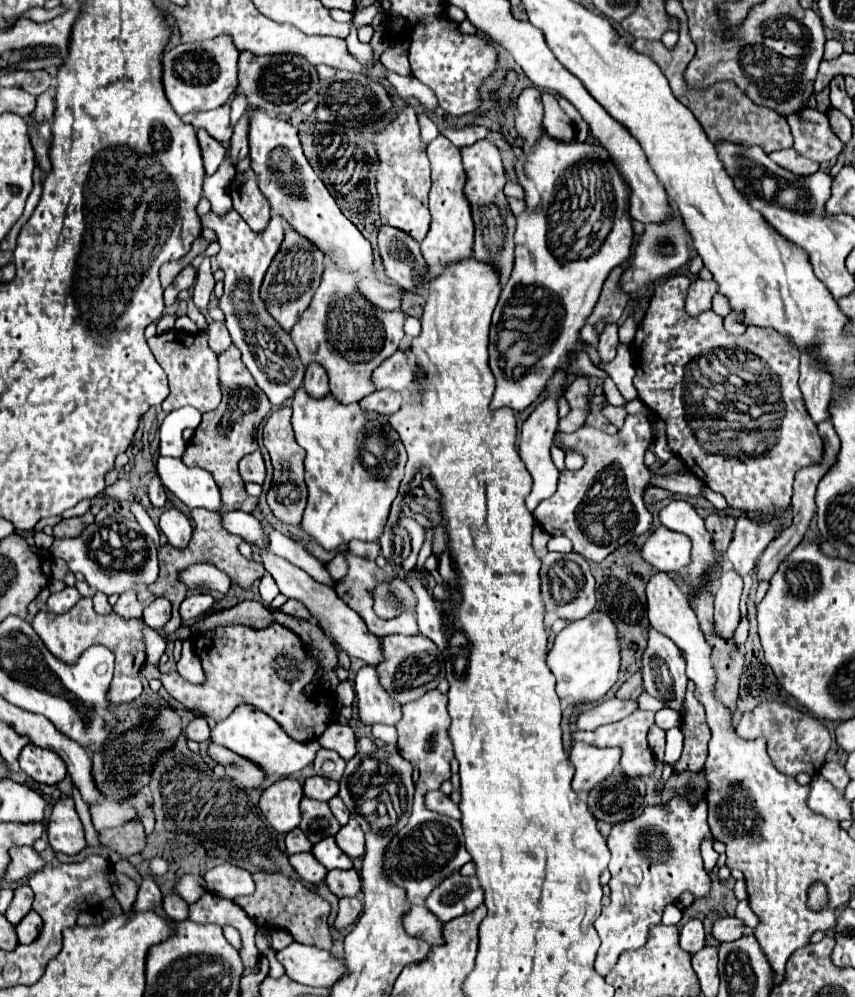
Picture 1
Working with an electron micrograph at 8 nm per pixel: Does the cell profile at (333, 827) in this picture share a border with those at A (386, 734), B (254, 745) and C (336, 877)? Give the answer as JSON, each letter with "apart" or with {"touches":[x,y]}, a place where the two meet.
{"A":"apart","B":"apart","C":"apart"}

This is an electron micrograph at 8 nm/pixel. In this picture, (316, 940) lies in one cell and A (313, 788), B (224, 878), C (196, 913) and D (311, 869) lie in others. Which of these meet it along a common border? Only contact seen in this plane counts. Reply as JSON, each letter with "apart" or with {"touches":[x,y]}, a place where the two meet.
{"A":"apart","B":{"touches":[251,893]},"C":{"touches":[244,911]},"D":{"touches":[304,882]}}

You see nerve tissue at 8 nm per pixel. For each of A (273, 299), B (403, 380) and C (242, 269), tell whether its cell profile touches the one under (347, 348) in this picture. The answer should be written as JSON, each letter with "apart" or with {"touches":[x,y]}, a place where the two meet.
{"A":{"touches":[312,297]},"B":{"touches":[378,365]},"C":{"touches":[296,350]}}

